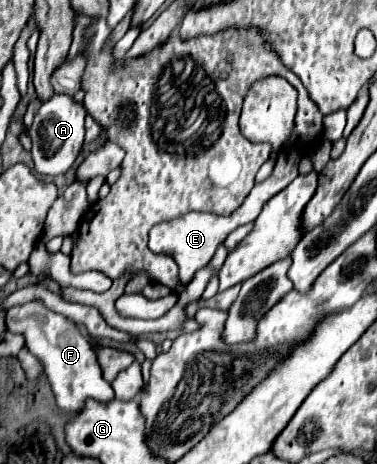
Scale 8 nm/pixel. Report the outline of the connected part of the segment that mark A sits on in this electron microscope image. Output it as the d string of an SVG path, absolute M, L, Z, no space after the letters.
M54 93L48 101L44 101L34 117L34 123L28 131L32 139L32 159L34 169L44 175L60 175L66 173L68 167L78 157L84 143L84 117L86 107L82 101L74 101L72 95Z

